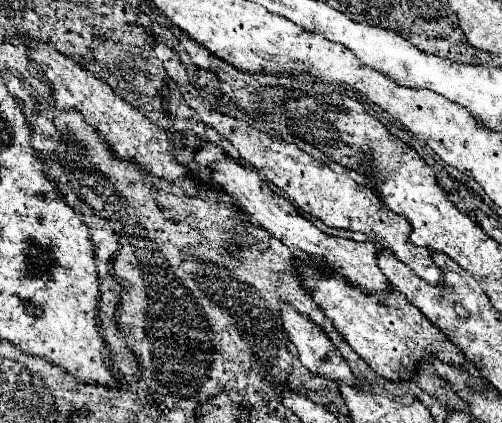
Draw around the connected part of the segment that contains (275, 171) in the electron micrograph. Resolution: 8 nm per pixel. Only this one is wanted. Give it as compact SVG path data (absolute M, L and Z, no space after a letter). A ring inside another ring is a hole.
M187 90L185 98L187 98L187 104L201 116L201 120L207 126L215 128L221 136L225 136L239 150L243 160L247 160L253 168L263 172L267 176L267 180L273 182L277 188L281 188L289 198L293 198L303 212L319 218L325 226L365 234L367 240L373 240L375 244L391 250L403 264L407 264L421 280L425 280L429 284L441 286L445 282L441 270L433 262L431 252L425 248L415 248L409 242L409 234L411 234L409 222L403 216L397 216L395 212L391 212L385 204L381 204L381 200L371 192L369 186L355 182L351 176L347 176L343 172L333 172L331 168L323 166L321 162L313 160L309 154L299 150L295 144L275 140L275 138L251 128L245 122L239 122L227 114L213 110L199 92Z

